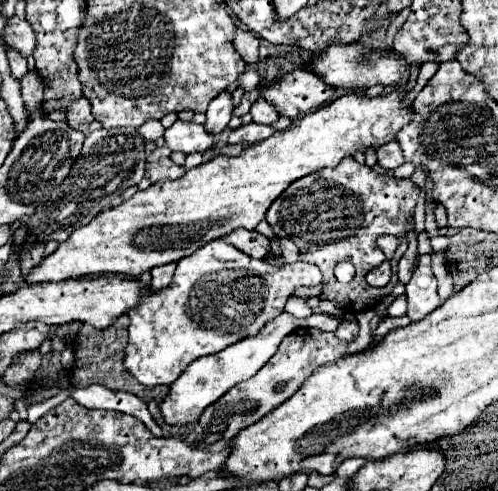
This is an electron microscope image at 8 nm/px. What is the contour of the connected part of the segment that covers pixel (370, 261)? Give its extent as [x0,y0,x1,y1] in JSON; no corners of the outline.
[266,155,420,311]

